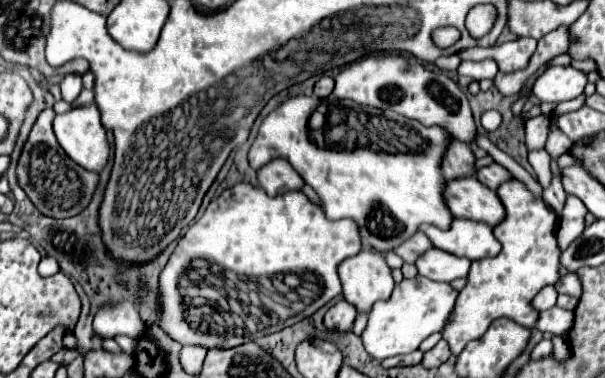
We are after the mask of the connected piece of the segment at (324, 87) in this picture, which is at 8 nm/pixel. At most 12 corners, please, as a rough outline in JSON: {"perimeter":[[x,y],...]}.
{"perimeter":[[322,76],[314,84],[314,94],[318,98],[328,98],[334,88],[330,76]]}

